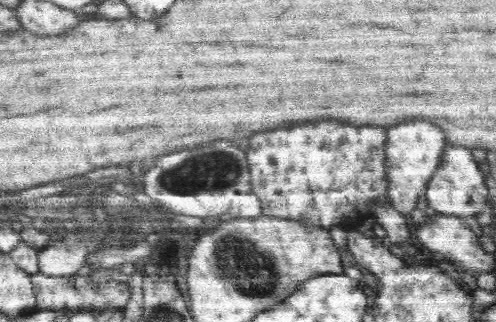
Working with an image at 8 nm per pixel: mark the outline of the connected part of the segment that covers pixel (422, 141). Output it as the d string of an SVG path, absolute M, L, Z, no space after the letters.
M426 120L404 122L388 128L388 138L384 144L385 166L387 173L387 196L394 208L410 218L418 194L424 190L435 170L439 167L443 150L448 146L444 142L444 132Z

